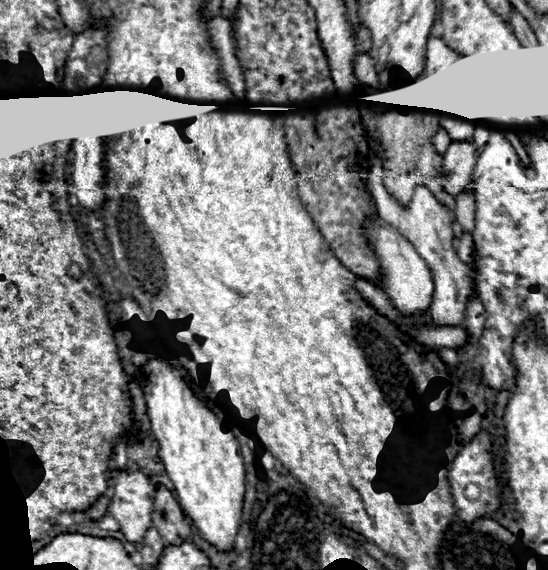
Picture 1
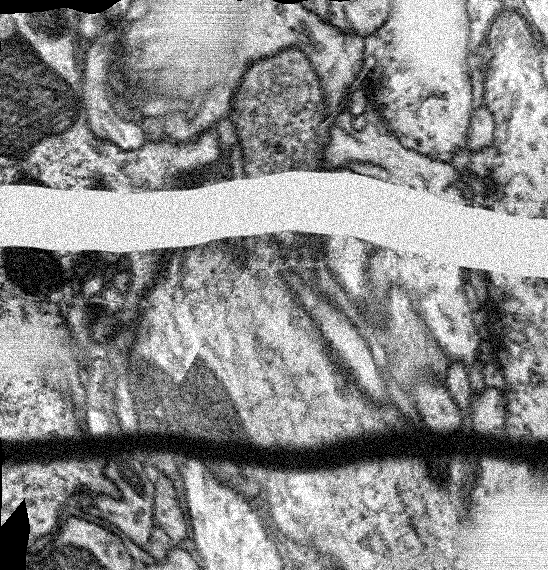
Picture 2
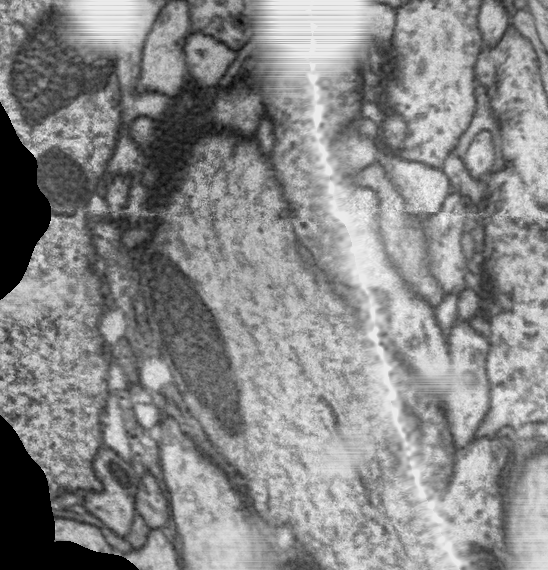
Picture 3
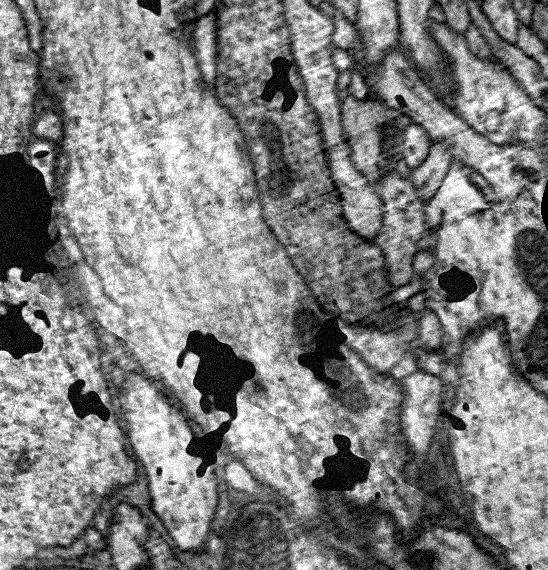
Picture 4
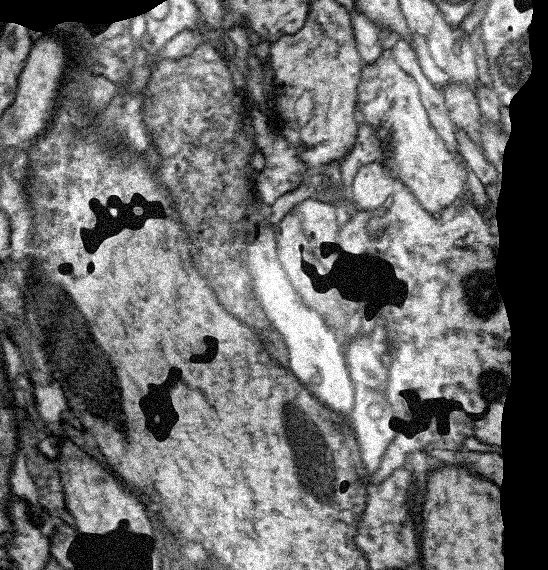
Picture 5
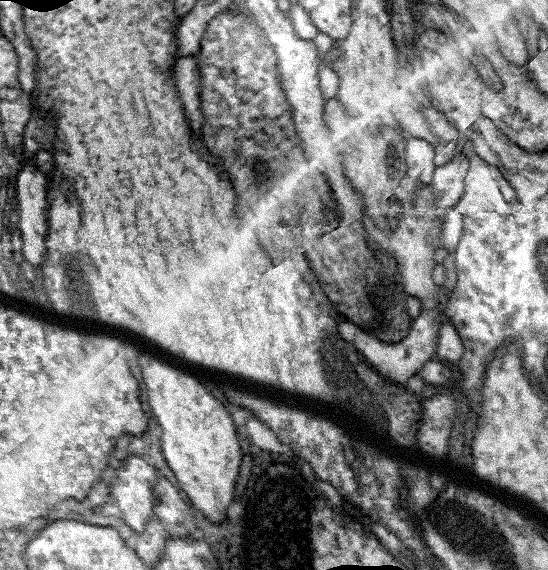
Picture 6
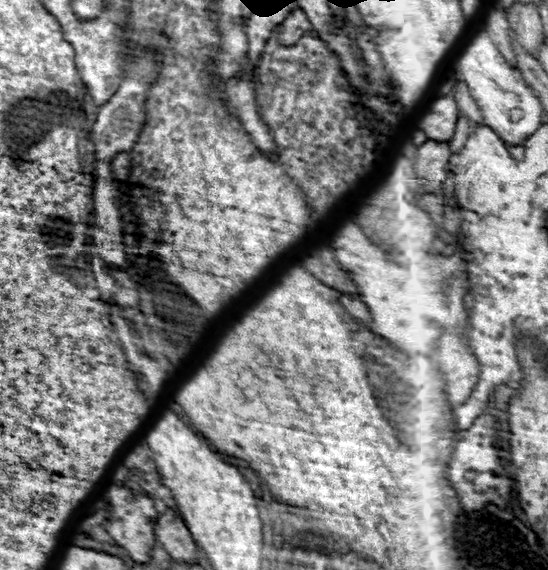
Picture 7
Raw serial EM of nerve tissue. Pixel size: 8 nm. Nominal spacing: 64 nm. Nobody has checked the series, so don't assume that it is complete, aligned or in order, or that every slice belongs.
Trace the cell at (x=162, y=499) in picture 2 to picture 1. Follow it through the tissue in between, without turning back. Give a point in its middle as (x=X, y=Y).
(x=168, y=517)

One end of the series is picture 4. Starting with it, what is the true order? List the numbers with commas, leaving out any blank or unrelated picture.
4, 6, 1, 7, 5, 3, 2

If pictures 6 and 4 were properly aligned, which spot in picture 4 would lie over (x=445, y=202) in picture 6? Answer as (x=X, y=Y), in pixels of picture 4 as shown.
(x=422, y=198)

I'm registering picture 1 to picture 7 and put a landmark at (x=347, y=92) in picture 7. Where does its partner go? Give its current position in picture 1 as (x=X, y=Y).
(x=320, y=50)

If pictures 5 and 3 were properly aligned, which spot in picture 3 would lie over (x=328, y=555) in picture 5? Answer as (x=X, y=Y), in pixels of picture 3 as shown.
(x=419, y=538)

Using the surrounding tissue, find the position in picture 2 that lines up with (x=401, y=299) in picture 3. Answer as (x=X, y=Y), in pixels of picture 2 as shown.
(x=412, y=362)

